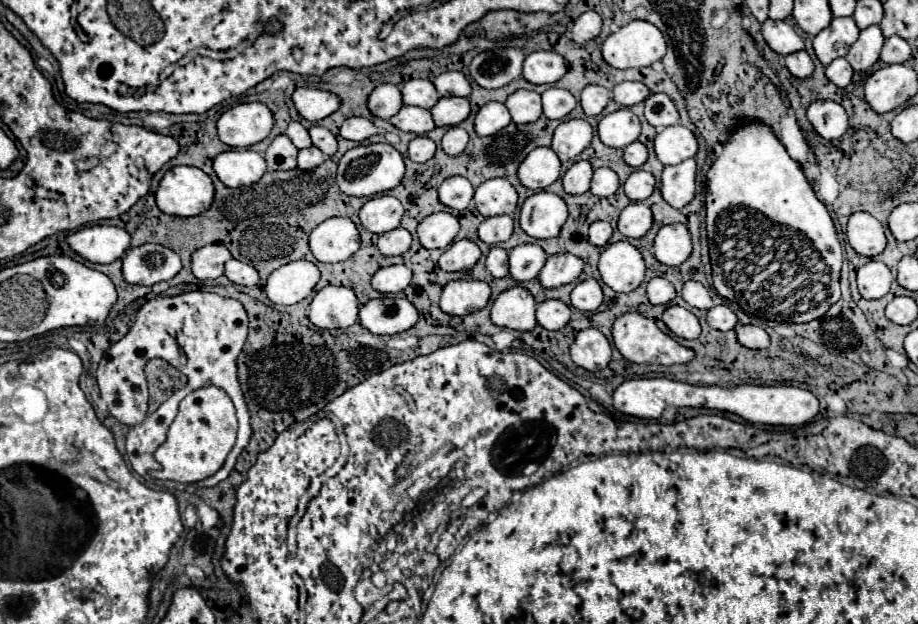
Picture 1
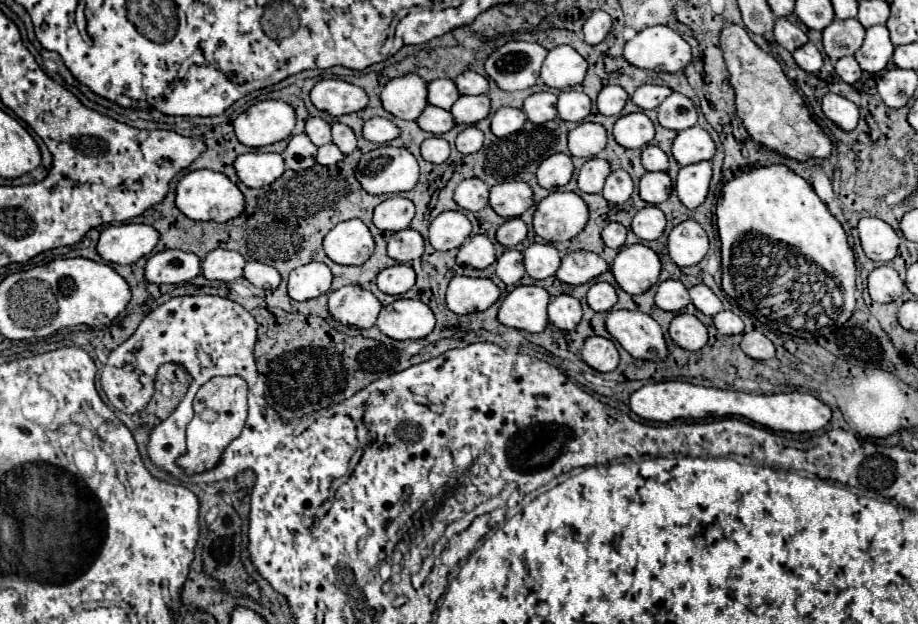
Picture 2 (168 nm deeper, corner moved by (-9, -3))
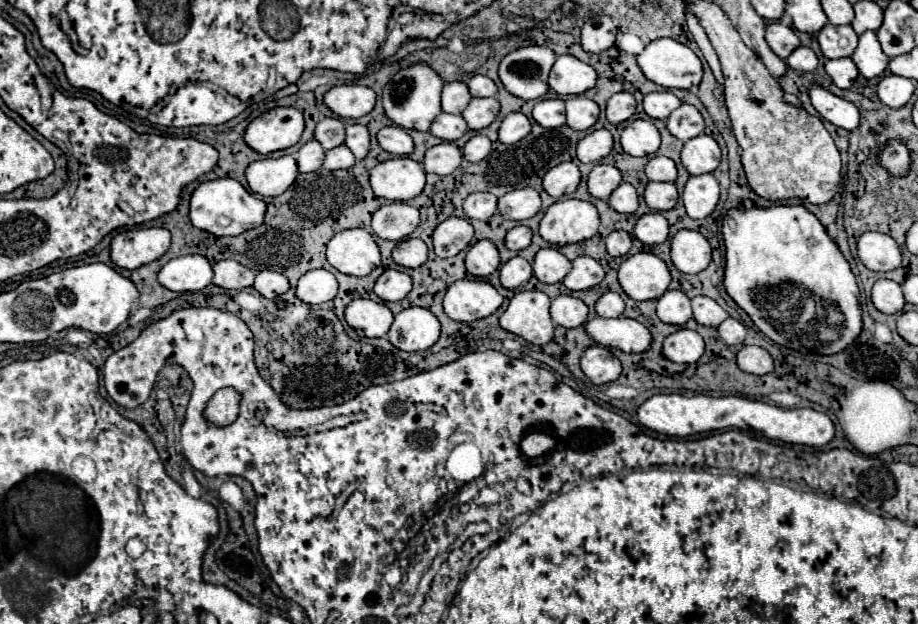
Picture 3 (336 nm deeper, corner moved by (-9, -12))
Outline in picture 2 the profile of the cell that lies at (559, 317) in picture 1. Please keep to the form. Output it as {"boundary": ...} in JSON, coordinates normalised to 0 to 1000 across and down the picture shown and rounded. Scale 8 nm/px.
{"boundary":[[[608,473],[597,489],[597,508],[599,518],[603,518],[608,527],[621,530],[625,527],[634,511],[634,489],[623,473]]]}

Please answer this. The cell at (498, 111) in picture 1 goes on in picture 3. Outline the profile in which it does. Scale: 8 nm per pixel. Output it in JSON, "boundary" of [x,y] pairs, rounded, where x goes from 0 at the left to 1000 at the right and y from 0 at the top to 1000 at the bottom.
{"boundary":[[[558,179],[547,192],[545,208],[542,208],[542,224],[547,231],[560,231],[569,224],[575,212],[577,212],[577,192],[571,183]]]}

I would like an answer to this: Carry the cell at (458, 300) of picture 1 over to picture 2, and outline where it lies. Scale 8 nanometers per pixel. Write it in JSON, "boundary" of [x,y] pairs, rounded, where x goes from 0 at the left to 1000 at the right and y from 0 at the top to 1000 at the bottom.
{"boundary":[[[495,444],[486,466],[486,489],[492,502],[508,505],[529,498],[545,476],[545,463],[534,447]]]}

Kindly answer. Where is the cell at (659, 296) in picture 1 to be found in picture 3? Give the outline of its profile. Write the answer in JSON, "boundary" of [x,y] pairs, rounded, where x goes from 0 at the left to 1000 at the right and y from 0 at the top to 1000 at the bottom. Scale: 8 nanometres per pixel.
{"boundary":[[[725,465],[717,478],[717,510],[725,519],[736,519],[743,522],[754,510],[752,497],[752,478],[743,465]]]}

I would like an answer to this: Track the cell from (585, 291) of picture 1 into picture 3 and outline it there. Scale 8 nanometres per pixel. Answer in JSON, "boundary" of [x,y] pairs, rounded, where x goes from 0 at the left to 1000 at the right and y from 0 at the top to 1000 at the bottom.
{"boundary":[[[660,468],[649,484],[649,503],[656,510],[673,510],[680,500],[680,481],[671,468]]]}

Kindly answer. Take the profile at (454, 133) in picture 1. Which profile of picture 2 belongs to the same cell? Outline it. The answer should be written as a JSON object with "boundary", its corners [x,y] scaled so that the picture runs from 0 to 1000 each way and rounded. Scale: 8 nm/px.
{"boundary":[[[508,204],[499,220],[497,220],[497,239],[501,245],[519,245],[525,236],[527,213],[521,204]]]}

